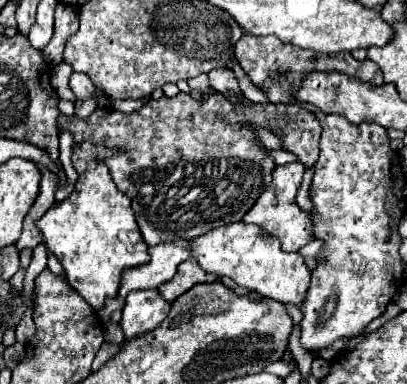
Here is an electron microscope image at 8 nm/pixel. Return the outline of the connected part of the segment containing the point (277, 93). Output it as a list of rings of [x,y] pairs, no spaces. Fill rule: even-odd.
[[[245,34],[239,42],[237,42],[237,48],[235,48],[235,56],[241,64],[241,68],[247,72],[247,76],[251,78],[251,82],[255,86],[261,86],[265,84],[265,92],[269,96],[271,102],[295,102],[293,96],[289,96],[289,88],[285,88],[285,84],[269,84],[267,82],[267,76],[269,72],[289,72],[289,76],[297,76],[297,72],[301,72],[301,76],[305,76],[305,72],[313,72],[313,70],[319,70],[319,72],[345,72],[347,76],[355,76],[359,80],[365,80],[365,82],[373,82],[373,84],[383,84],[383,76],[381,76],[381,70],[371,62],[371,60],[365,60],[365,62],[357,62],[349,52],[341,52],[337,56],[321,56],[317,52],[305,52],[301,48],[293,48],[291,44],[283,44],[281,40],[277,40],[277,36],[249,36]]]

